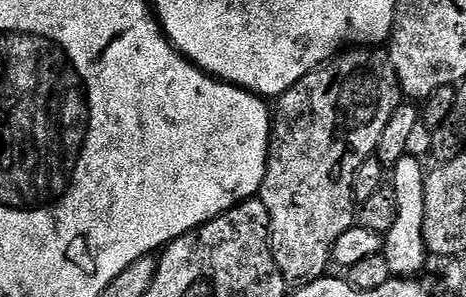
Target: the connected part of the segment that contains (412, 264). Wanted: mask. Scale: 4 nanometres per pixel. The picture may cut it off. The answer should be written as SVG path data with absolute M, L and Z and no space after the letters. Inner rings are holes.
M414 155L402 157L389 173L389 188L397 199L397 219L393 227L383 237L381 250L385 263L389 263L389 271L396 277L415 277L423 269L428 254L425 252L423 223L425 221L425 183L427 173L423 165Z

